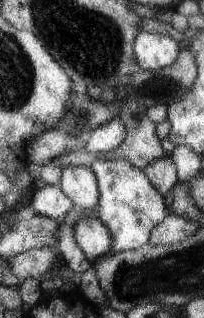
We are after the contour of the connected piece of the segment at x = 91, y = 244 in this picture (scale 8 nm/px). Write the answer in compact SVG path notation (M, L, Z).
M98 216L79 220L75 224L75 238L90 264L93 264L99 256L110 252L112 236Z

